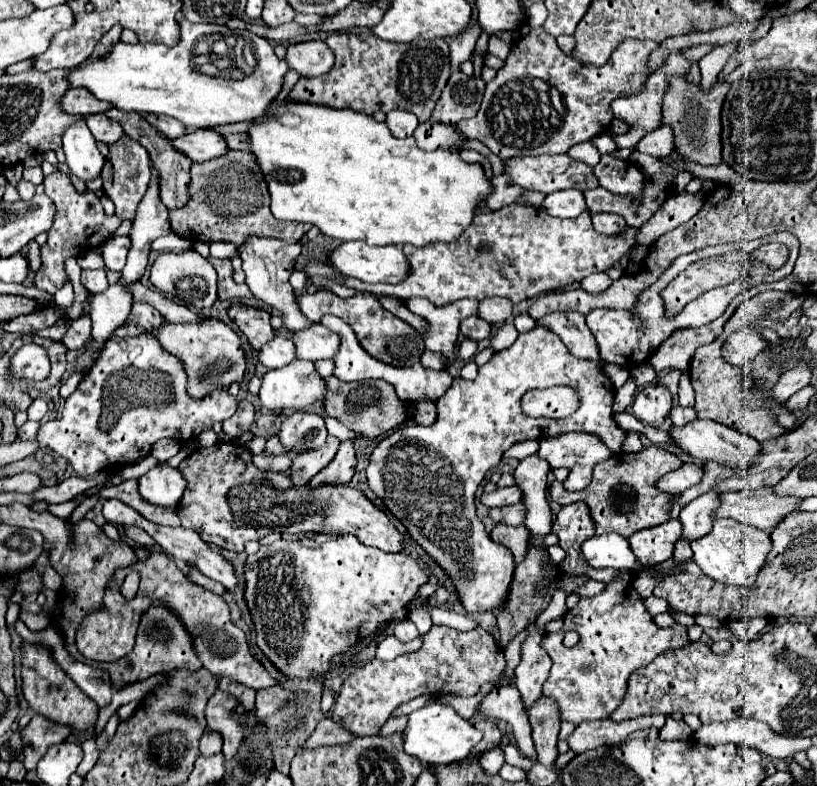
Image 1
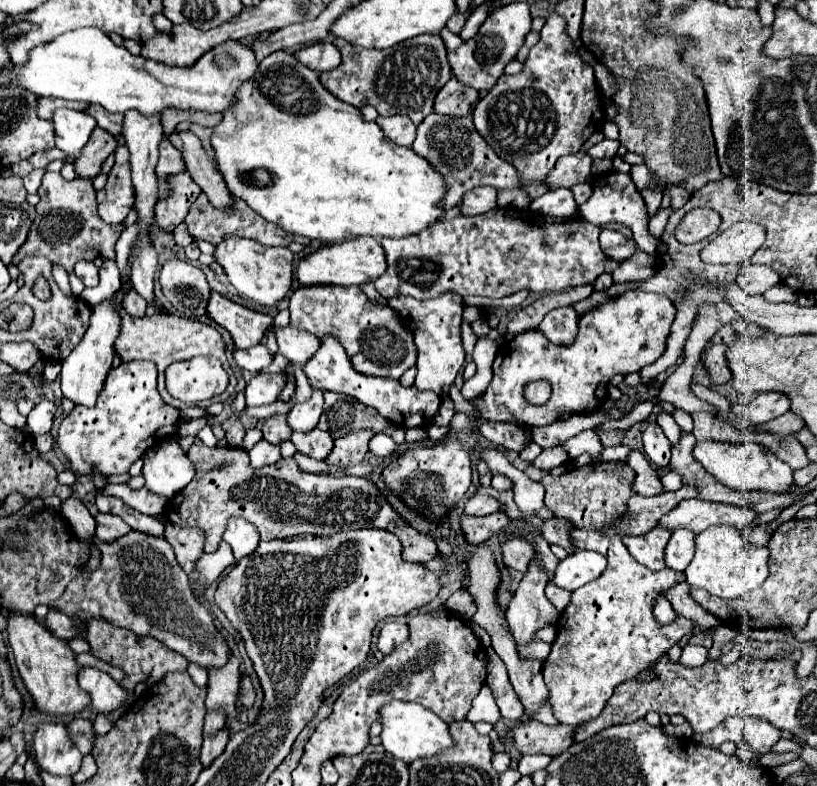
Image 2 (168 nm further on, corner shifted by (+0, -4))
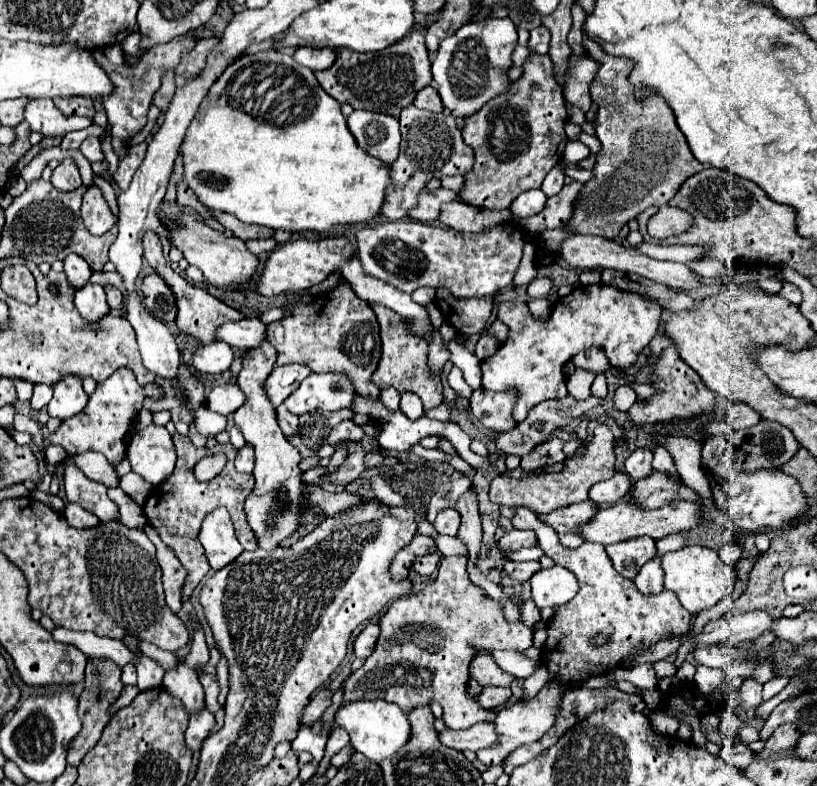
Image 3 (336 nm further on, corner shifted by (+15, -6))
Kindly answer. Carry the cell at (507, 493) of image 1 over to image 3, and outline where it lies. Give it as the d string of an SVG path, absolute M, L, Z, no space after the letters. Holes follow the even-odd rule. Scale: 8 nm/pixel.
M444 509L436 515L432 527L436 529L436 533L440 535L450 535L456 537L458 535L458 527L460 527L460 515L456 509Z

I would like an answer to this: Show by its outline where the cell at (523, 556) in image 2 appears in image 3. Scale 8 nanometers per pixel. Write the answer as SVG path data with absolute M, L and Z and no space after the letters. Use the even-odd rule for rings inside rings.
M506 559L504 571L508 573L508 577L512 577L514 581L528 581L532 575L536 575L536 571L540 571L540 563L538 561L524 561L524 563L516 563Z

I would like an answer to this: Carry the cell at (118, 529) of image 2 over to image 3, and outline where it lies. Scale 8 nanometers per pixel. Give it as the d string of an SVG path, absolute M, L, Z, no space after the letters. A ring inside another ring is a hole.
M66 503L64 517L66 517L66 521L72 527L78 527L78 529L82 529L82 527L96 527L100 523L96 515L92 515L90 511L86 511L86 509L82 509L80 505L74 505L74 503Z

